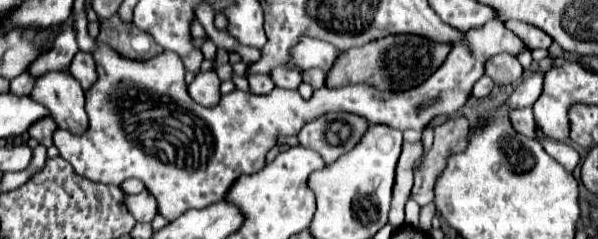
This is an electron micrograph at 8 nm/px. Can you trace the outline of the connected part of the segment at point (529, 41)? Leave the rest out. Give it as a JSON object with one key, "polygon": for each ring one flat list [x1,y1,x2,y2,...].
{"polygon":[[508,20,508,22,504,22,504,26,510,32,518,34,518,38,522,38,522,42,524,42,524,46,528,50,550,48,550,44,552,44,552,38,544,30,540,30,540,28,532,26,532,24,526,24,526,22,520,22,520,20]]}

